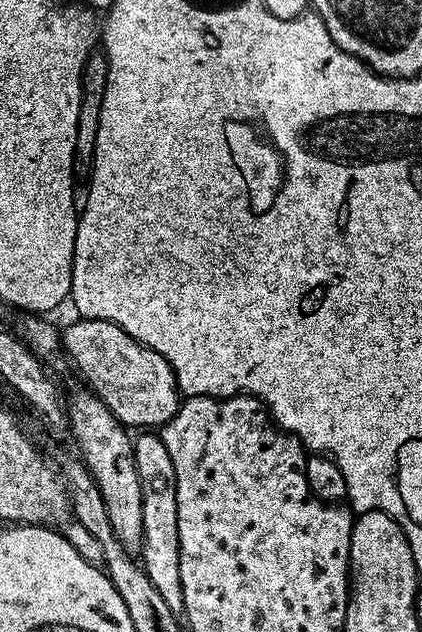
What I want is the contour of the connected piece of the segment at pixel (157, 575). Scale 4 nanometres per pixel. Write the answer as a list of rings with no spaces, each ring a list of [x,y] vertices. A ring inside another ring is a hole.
[[[141,432],[133,438],[135,468],[139,472],[139,488],[143,500],[143,542],[139,551],[140,565],[155,584],[155,592],[163,596],[163,604],[174,612],[184,611],[183,584],[179,580],[179,512],[175,500],[175,464],[167,453],[160,433]]]

